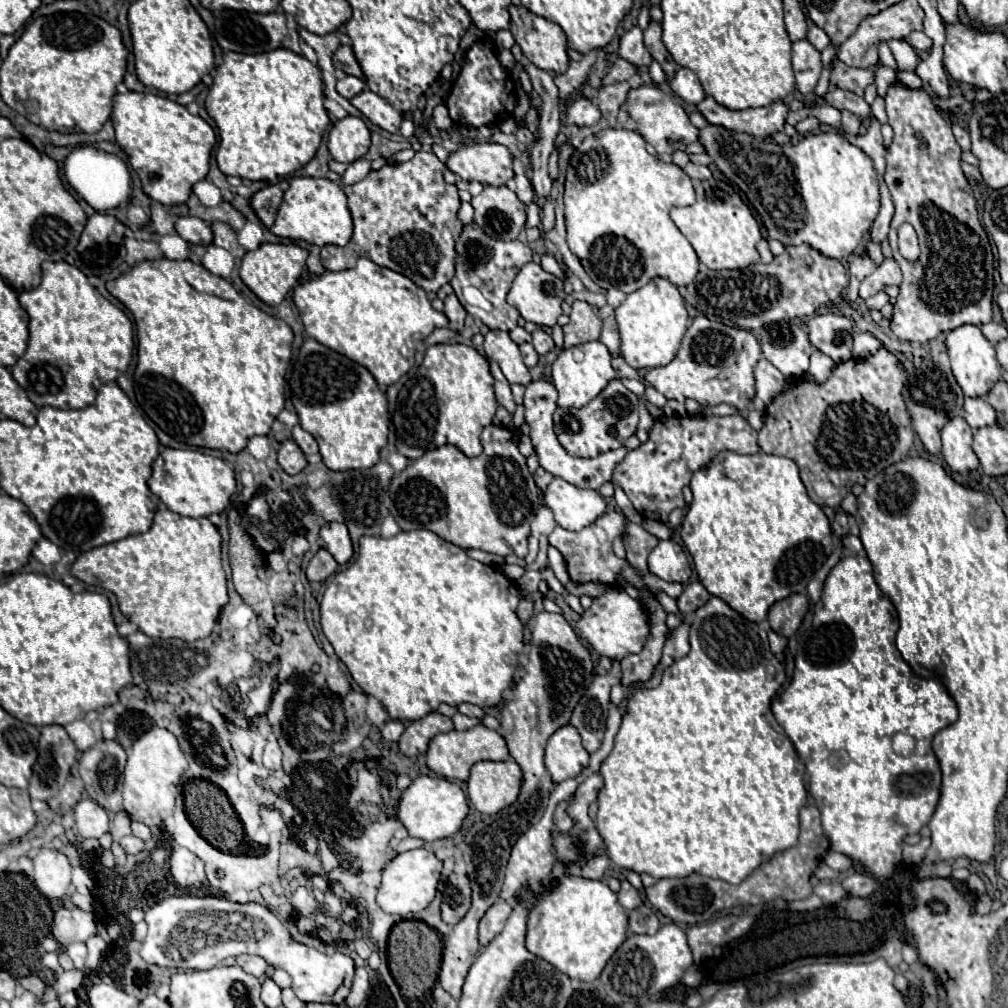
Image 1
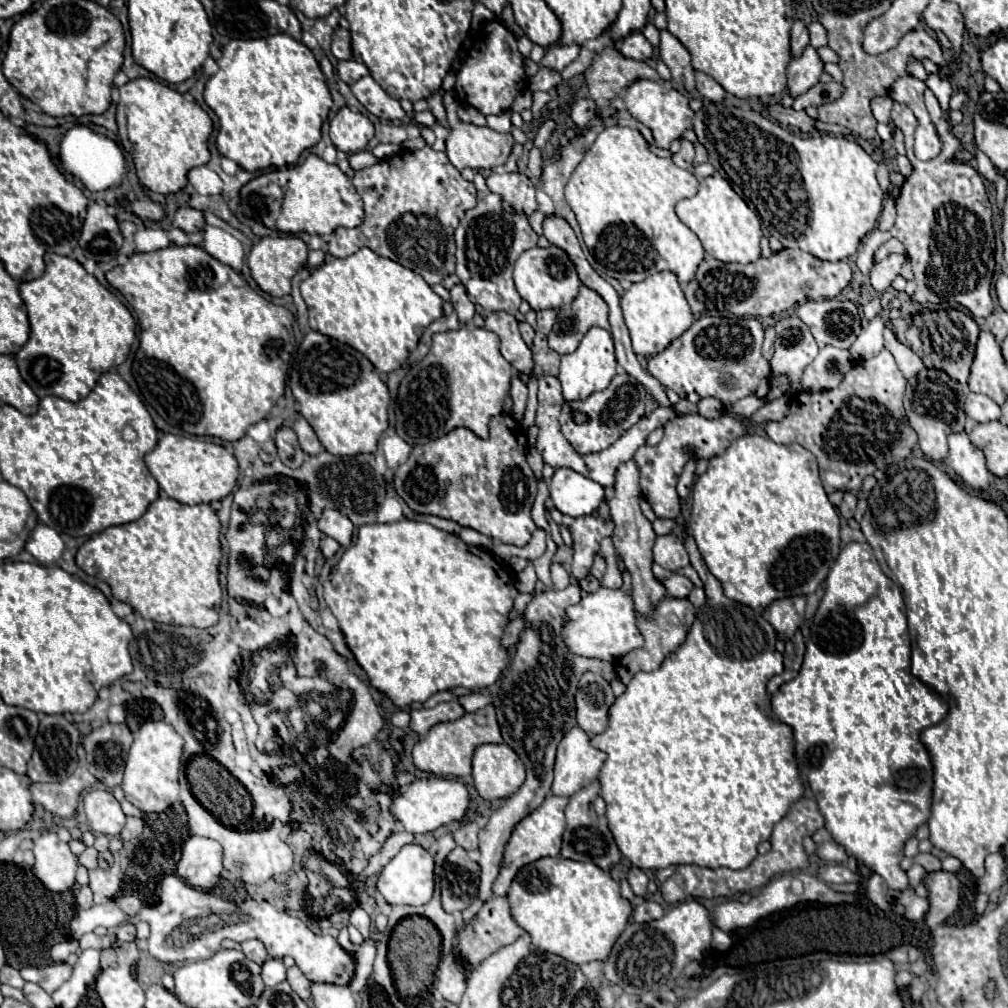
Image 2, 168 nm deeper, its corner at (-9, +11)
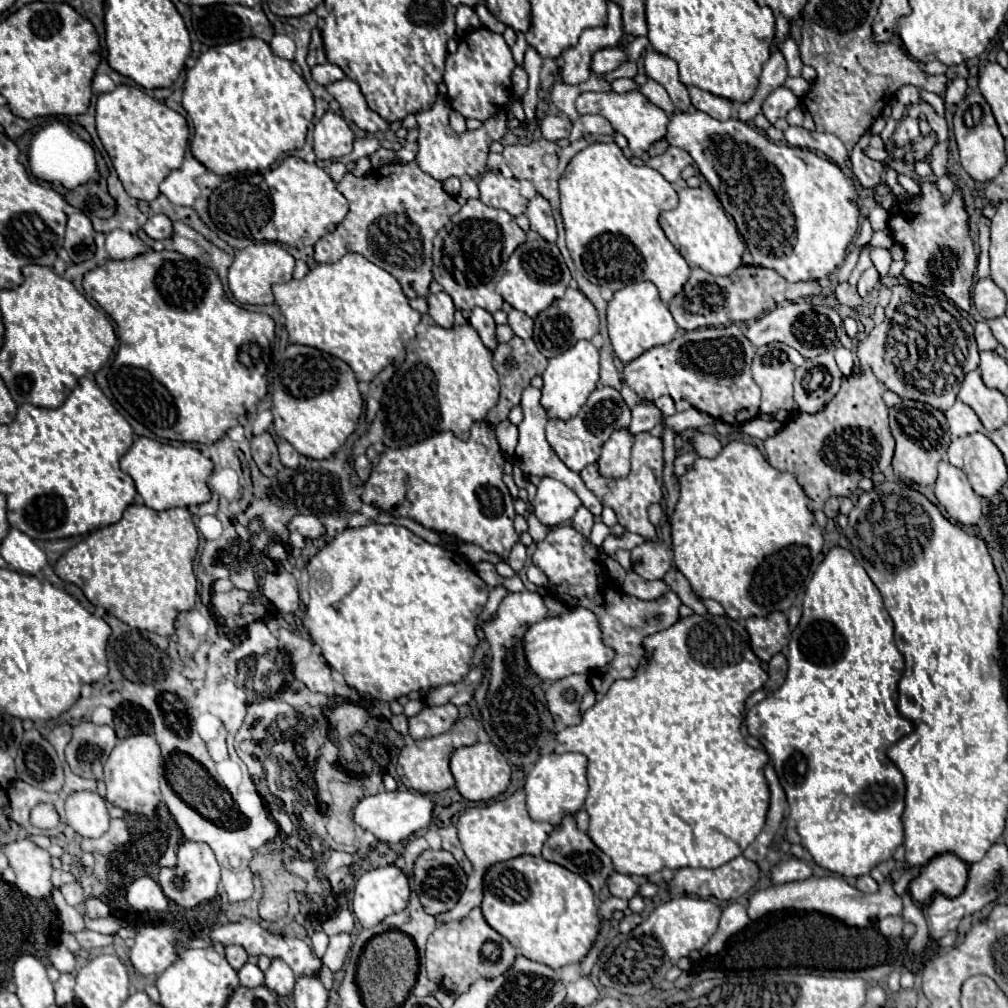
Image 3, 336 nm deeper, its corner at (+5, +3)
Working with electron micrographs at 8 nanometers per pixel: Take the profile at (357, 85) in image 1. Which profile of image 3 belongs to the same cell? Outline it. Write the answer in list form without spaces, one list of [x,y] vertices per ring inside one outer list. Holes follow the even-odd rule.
[[[324,63],[324,65],[316,65],[312,67],[312,79],[320,85],[330,85],[332,81],[340,81],[344,79],[344,73],[338,65],[332,63]]]

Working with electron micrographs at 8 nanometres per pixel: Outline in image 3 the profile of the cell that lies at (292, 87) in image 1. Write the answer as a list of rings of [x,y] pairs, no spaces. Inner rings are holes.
[[[256,37],[216,45],[202,53],[196,65],[186,71],[182,107],[194,123],[190,151],[208,171],[216,175],[268,169],[282,153],[304,145],[308,125],[314,117],[314,97],[306,81],[292,69],[288,59],[276,57],[270,45]]]

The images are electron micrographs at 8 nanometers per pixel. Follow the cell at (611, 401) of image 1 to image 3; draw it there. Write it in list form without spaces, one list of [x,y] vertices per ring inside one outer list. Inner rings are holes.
[[[598,387],[596,391],[590,393],[588,401],[582,405],[576,417],[562,421],[562,419],[550,419],[546,427],[546,437],[556,455],[562,459],[562,463],[580,473],[586,465],[598,461],[602,445],[608,441],[612,429],[628,427],[630,425],[630,409],[620,397],[620,393],[612,387]]]

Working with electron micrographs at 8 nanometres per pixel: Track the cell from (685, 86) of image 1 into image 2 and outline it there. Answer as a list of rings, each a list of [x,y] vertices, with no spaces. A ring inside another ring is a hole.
[[[696,71],[694,77],[696,77],[696,89],[698,89],[698,93],[704,99],[708,99],[708,101],[722,101],[726,97],[726,91],[710,75],[706,75],[702,71]]]

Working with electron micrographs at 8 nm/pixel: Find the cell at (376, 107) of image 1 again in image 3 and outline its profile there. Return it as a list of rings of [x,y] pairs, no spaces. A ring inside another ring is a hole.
[[[350,79],[334,81],[326,89],[340,103],[340,111],[346,121],[352,121],[356,127],[368,133],[380,133],[388,129],[388,123],[378,113],[368,109],[364,95],[360,93],[360,87],[354,81]]]

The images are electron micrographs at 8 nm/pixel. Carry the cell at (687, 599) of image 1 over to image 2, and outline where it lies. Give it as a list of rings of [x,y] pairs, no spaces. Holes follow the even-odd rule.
[[[672,573],[672,577],[668,577],[664,581],[664,587],[666,587],[666,593],[670,597],[688,597],[690,591],[694,589],[692,581],[688,577],[682,577],[678,573]]]

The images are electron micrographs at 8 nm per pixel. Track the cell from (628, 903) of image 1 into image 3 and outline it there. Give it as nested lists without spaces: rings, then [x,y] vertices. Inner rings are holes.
[[[612,873],[608,877],[608,887],[610,887],[610,893],[614,897],[620,897],[620,899],[632,899],[636,895],[636,889],[638,889],[638,883],[634,877],[628,877],[628,875],[622,875],[622,873]]]

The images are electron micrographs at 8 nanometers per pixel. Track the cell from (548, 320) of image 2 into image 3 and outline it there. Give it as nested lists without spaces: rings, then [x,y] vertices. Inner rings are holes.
[[[512,309],[512,311],[508,313],[508,325],[512,327],[512,331],[514,331],[518,337],[522,337],[522,339],[530,339],[530,337],[532,337],[532,325],[534,325],[534,323],[532,323],[532,319],[530,319],[528,315]]]

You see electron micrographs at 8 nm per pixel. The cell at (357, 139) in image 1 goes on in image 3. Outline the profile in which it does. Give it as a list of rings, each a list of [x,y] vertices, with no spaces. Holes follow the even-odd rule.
[[[326,111],[314,127],[314,153],[318,161],[336,161],[352,151],[354,131],[342,115]]]

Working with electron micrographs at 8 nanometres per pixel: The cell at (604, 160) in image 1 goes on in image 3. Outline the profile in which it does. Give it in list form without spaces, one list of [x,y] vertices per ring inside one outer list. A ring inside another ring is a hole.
[[[590,143],[586,149],[576,153],[560,179],[560,211],[566,229],[566,245],[574,259],[576,269],[594,285],[618,291],[630,283],[652,281],[662,301],[668,305],[684,287],[690,275],[690,267],[684,257],[664,235],[658,215],[678,205],[678,193],[674,187],[650,167],[634,167],[616,143]]]

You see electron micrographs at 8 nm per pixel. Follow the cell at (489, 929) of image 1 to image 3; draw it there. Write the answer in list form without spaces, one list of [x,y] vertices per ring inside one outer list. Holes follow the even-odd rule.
[[[480,907],[472,909],[464,919],[442,923],[436,927],[436,931],[428,937],[426,943],[426,971],[428,979],[436,983],[438,987],[462,995],[468,991],[468,987],[478,979],[494,979],[502,973],[506,973],[518,951],[510,945],[508,939],[504,939],[500,933],[496,933],[482,917]]]

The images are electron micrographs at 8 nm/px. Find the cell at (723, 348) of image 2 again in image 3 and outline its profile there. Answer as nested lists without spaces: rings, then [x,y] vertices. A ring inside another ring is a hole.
[[[736,325],[704,327],[682,333],[674,341],[652,347],[634,361],[624,365],[622,381],[632,387],[642,401],[656,401],[662,395],[686,399],[698,411],[724,421],[728,425],[742,425],[760,415],[760,387],[752,381],[750,363],[756,347],[744,337]]]

